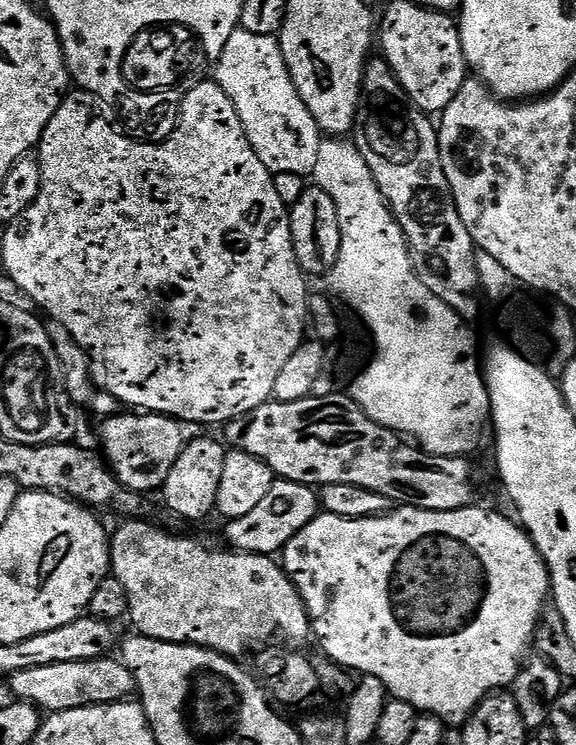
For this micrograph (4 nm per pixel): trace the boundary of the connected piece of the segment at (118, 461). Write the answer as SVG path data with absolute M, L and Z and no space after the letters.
M117 414L107 417L103 421L104 424L100 428L100 440L104 443L103 459L106 461L107 467L112 469L112 473L116 475L116 479L131 492L142 492L152 494L152 491L163 489L166 478L170 474L170 466L174 466L174 462L178 462L178 454L182 454L186 443L186 435L182 429L181 421L171 417L159 414L128 414L132 416L124 416L125 414Z

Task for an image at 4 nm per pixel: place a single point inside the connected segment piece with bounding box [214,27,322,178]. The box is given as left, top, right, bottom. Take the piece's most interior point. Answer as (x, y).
(252, 69)

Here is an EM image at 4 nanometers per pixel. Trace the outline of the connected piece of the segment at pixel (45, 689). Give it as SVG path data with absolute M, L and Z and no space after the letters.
M119 659L87 660L86 662L58 662L58 666L34 666L34 670L22 670L10 677L12 692L17 701L34 704L48 714L67 714L75 708L91 708L95 704L116 706L128 695L137 691L136 680L130 670Z

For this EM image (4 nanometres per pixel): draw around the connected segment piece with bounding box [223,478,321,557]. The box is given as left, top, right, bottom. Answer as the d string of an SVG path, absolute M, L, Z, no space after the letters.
M273 479L270 494L258 502L250 514L242 514L242 518L234 518L223 526L227 547L238 552L249 552L259 556L275 557L283 553L284 547L301 532L321 511L317 489L311 484L299 484L293 480Z

